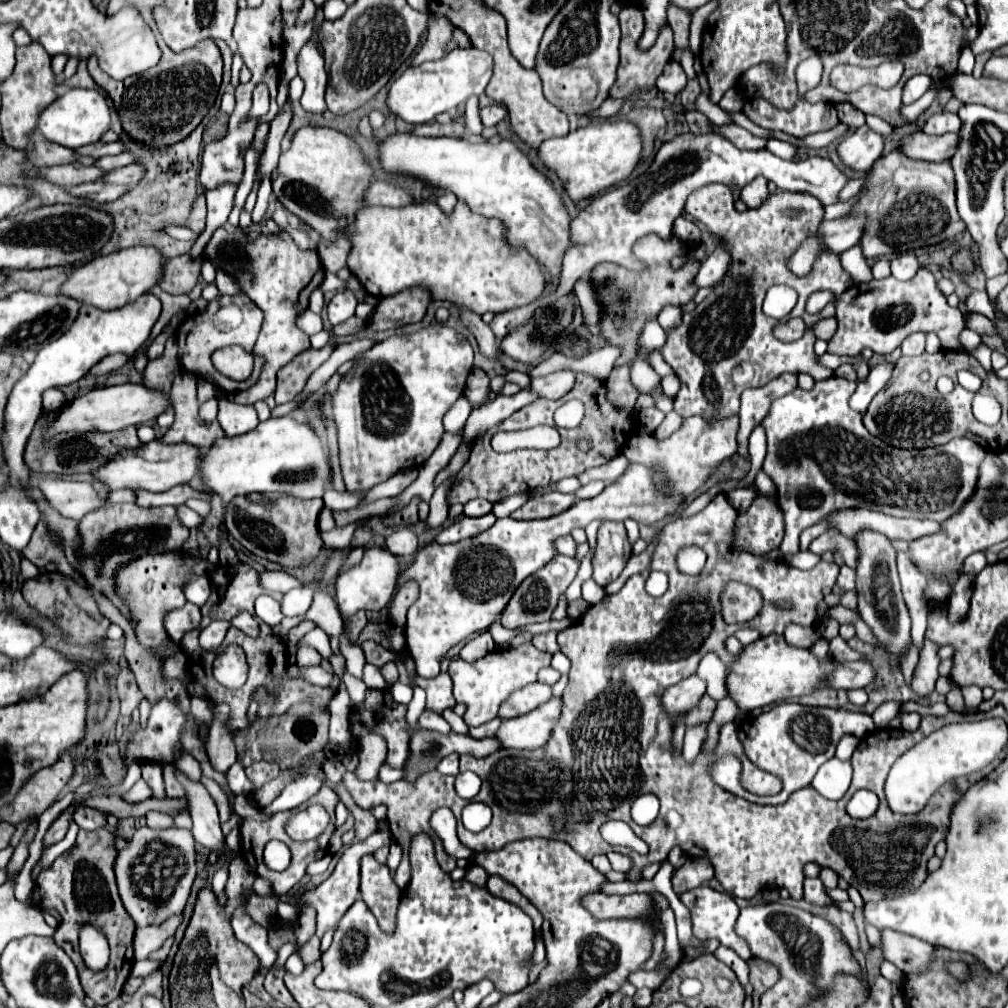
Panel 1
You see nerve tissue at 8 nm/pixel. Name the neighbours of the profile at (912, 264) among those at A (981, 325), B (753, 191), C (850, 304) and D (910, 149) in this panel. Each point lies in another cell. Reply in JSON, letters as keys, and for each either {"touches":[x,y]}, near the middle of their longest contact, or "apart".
{"A":"apart","B":"apart","C":{"touches":[906,279]},"D":"apart"}

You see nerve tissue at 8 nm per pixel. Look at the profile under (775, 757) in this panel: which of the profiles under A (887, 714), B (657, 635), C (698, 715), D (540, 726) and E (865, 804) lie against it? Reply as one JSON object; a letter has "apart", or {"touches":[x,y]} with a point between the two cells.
{"A":{"touches":[873,721]},"B":{"touches":[749,758]},"C":"apart","D":"apart","E":"apart"}

